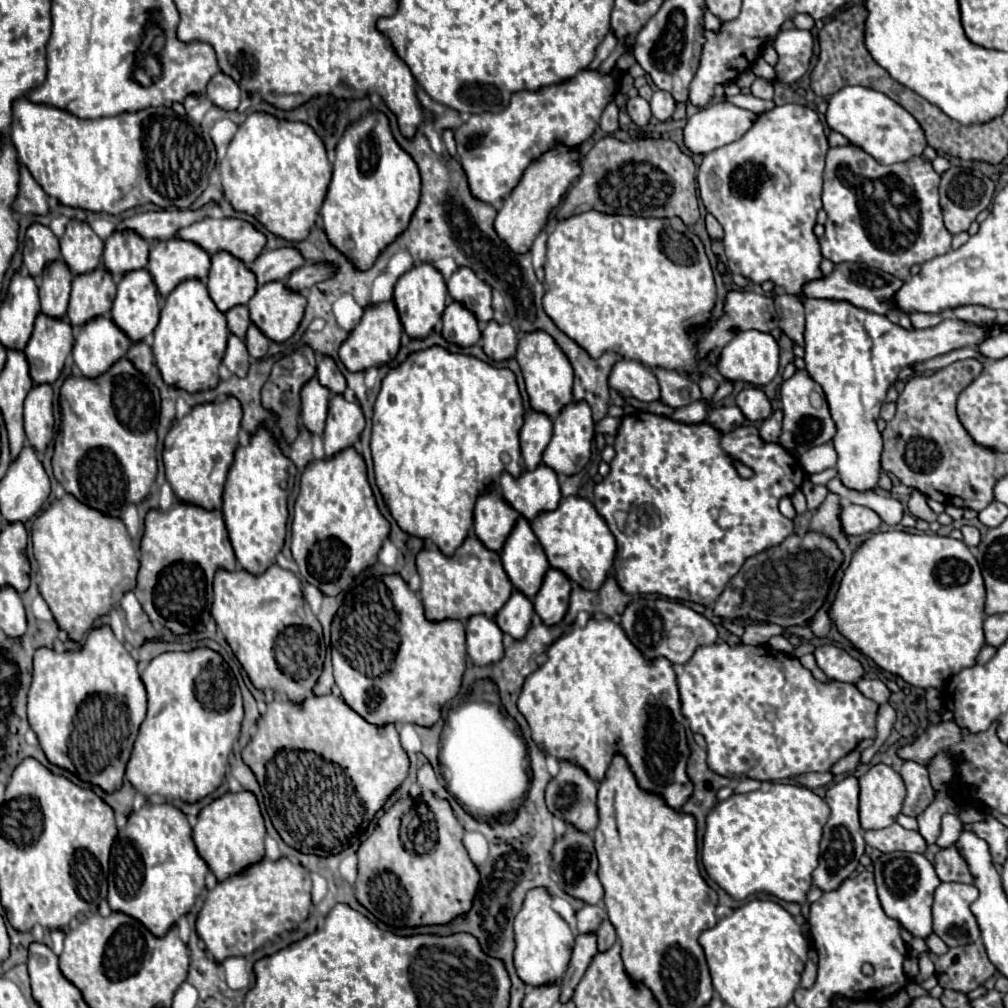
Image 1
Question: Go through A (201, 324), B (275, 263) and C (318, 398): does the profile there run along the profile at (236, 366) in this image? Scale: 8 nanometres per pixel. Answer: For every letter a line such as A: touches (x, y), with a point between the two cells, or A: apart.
A: touches (225, 346)
B: apart
C: apart

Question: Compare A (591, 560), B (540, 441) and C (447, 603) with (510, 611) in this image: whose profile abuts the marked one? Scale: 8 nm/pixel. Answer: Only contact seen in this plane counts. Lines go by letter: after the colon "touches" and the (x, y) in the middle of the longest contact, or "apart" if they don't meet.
A: apart
B: apart
C: touches (504, 602)

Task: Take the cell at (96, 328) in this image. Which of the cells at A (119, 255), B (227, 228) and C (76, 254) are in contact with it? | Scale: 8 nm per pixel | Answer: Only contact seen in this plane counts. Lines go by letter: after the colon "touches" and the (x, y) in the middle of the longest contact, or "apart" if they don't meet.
A: apart
B: apart
C: apart

